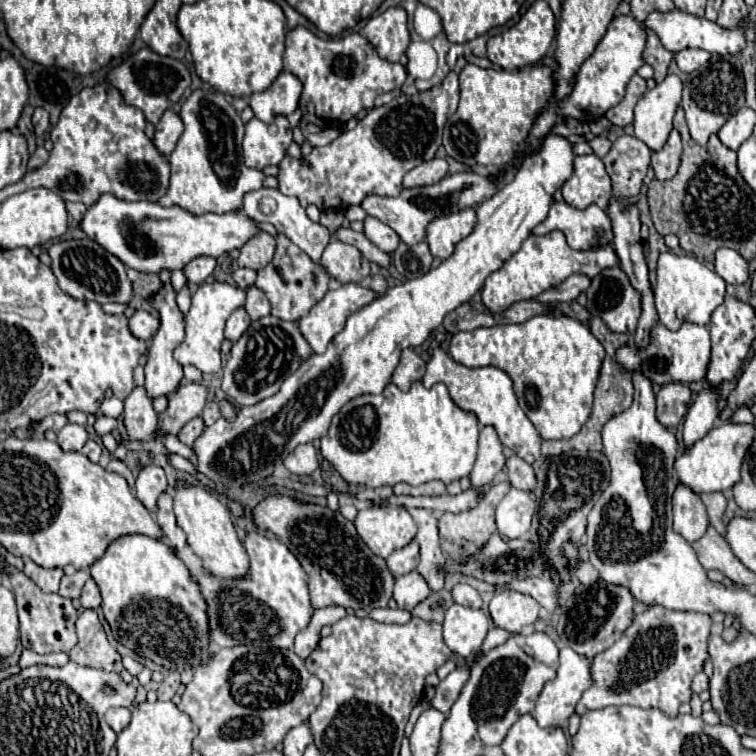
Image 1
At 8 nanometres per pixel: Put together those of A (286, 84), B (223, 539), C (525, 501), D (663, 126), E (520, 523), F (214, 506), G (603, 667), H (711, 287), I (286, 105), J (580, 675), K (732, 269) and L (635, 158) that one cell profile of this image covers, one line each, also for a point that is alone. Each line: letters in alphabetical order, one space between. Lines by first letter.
A I
B F
C E
D
G
H
J
K
L

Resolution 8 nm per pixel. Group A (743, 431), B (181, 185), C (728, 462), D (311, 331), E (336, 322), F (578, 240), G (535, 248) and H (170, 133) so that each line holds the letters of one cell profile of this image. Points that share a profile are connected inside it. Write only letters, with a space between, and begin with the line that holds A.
A C
B
D E
F
G
H

